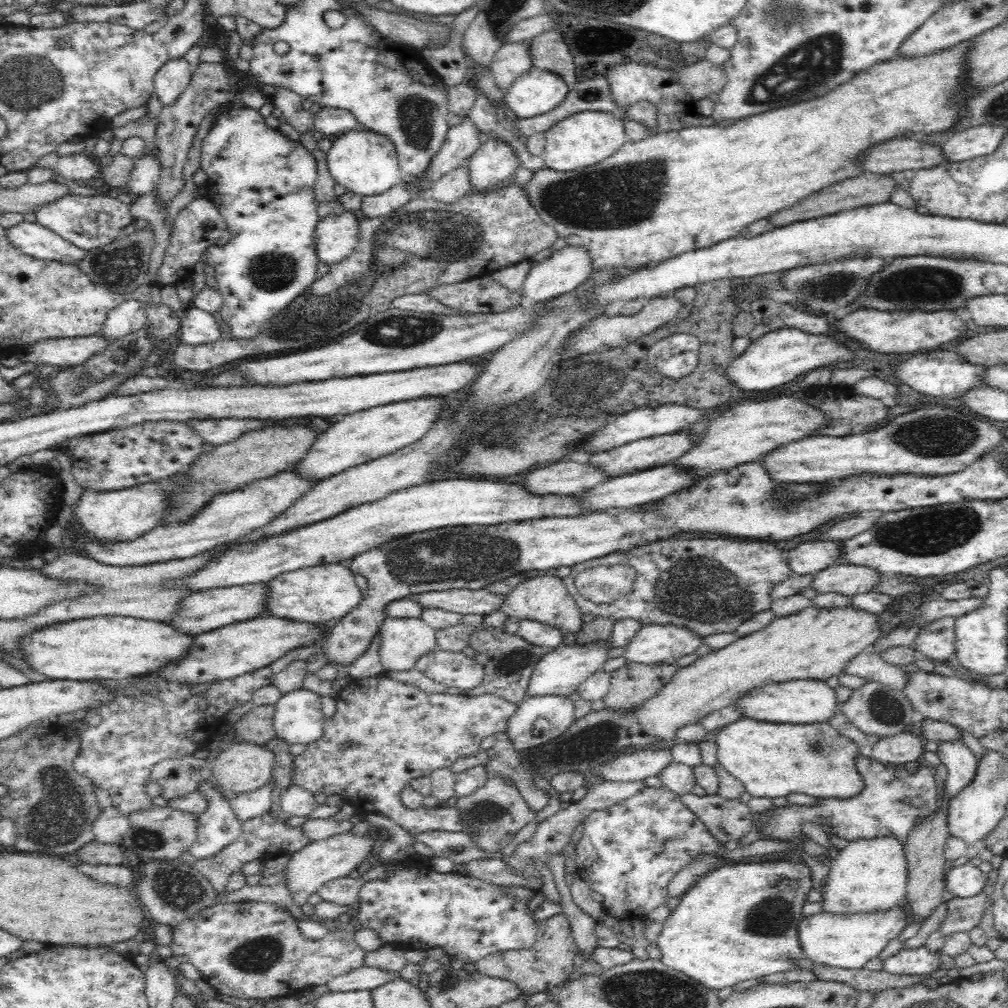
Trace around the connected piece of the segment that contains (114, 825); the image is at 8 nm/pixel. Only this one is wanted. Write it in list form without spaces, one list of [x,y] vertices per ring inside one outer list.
[[[114,805],[103,808],[93,823],[96,841],[120,844],[129,828],[129,816],[122,814]]]

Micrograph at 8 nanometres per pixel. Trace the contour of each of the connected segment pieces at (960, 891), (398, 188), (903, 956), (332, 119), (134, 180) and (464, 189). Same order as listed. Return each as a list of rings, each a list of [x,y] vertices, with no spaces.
[[[968,862],[945,871],[945,890],[954,897],[974,896],[982,890],[984,882],[986,873],[982,873],[978,867]]]
[[[405,182],[392,186],[382,194],[362,197],[358,214],[363,218],[386,218],[394,210],[405,206],[412,198]]]
[[[924,945],[901,949],[885,958],[882,970],[894,975],[926,975],[940,969],[940,953],[931,953]]]
[[[321,107],[315,113],[314,129],[322,134],[342,134],[351,130],[361,131],[362,127],[357,117],[350,111],[334,108]]]
[[[150,152],[142,158],[135,159],[134,168],[127,182],[128,192],[141,196],[154,191],[160,178],[160,163],[158,162],[158,158]]]
[[[462,165],[440,177],[429,189],[427,195],[437,202],[454,204],[454,202],[460,202],[460,199],[470,192],[468,169]]]

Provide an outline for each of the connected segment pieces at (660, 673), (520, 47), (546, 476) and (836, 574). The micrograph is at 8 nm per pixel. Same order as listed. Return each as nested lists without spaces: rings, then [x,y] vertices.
[[[626,662],[619,668],[611,672],[610,690],[604,696],[604,702],[608,709],[614,709],[614,711],[630,711],[634,707],[638,707],[644,703],[647,699],[650,699],[653,695],[657,694],[676,674],[679,666],[674,664],[658,664],[647,665],[638,662]]]
[[[528,41],[519,43],[504,43],[498,50],[492,62],[488,64],[490,75],[495,80],[496,86],[502,91],[509,86],[521,74],[532,68],[530,53],[528,53]]]
[[[572,459],[560,460],[548,464],[546,468],[537,468],[527,474],[526,490],[532,494],[578,495],[604,484],[608,476],[599,466],[579,463]]]
[[[834,564],[814,573],[810,588],[818,593],[838,593],[847,597],[870,592],[882,574],[868,567]]]

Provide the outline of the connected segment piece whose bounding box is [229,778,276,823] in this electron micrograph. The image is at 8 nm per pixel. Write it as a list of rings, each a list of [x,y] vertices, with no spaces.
[[[270,780],[264,786],[252,790],[252,792],[244,792],[237,794],[235,798],[229,800],[232,810],[240,819],[240,823],[255,818],[255,816],[262,816],[264,813],[270,811],[272,806],[272,792],[276,786],[275,782]]]

